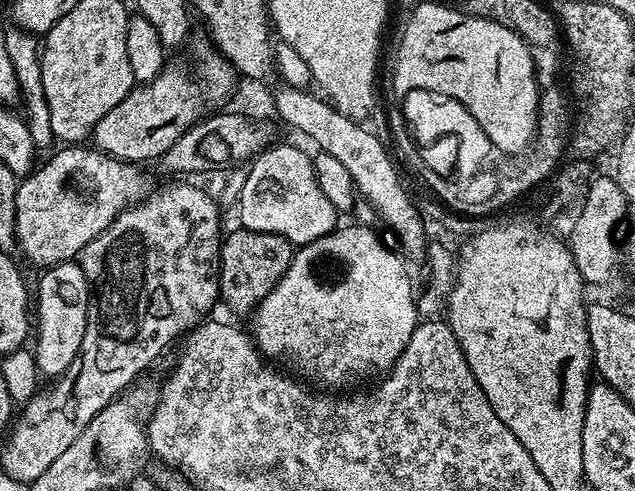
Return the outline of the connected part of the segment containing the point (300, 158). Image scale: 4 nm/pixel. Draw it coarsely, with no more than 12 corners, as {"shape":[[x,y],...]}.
{"shape":[[308,152],[253,158],[240,228],[295,247],[338,228]]}

